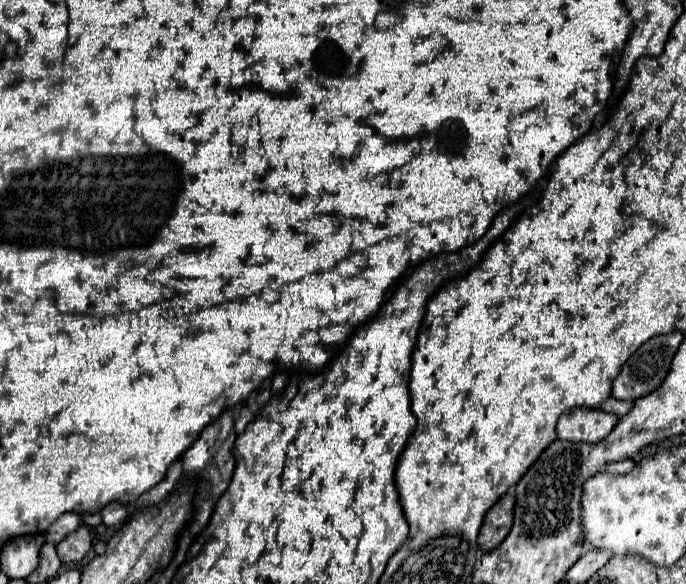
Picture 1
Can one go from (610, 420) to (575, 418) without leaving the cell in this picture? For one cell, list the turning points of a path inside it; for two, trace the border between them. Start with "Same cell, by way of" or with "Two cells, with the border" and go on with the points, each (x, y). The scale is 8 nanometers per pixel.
Same cell, by way of (602, 417)

